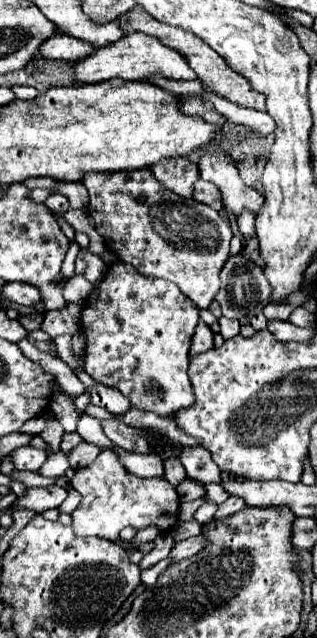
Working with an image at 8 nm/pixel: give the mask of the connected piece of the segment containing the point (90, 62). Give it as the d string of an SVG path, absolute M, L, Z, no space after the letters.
M126 33L114 45L96 49L90 57L78 61L76 65L76 79L80 83L100 83L114 77L120 77L126 81L146 81L152 75L162 75L166 79L188 79L188 81L196 79L194 71L190 69L182 53L164 45L162 41L158 41L158 37L152 37L146 33Z

